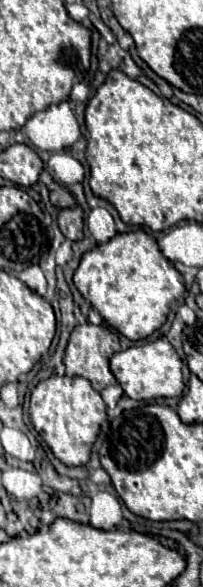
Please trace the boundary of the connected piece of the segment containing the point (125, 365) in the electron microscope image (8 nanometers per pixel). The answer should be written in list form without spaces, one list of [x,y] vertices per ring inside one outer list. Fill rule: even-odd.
[[[166,338],[146,342],[142,346],[130,346],[116,352],[110,358],[110,370],[116,376],[118,384],[132,400],[152,400],[152,398],[174,398],[184,390],[182,378],[182,360],[176,354],[174,346]]]

